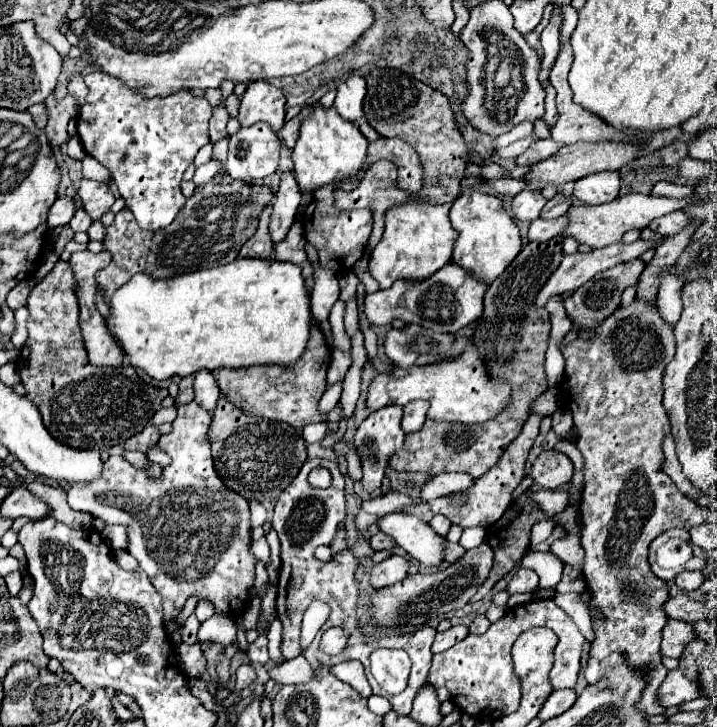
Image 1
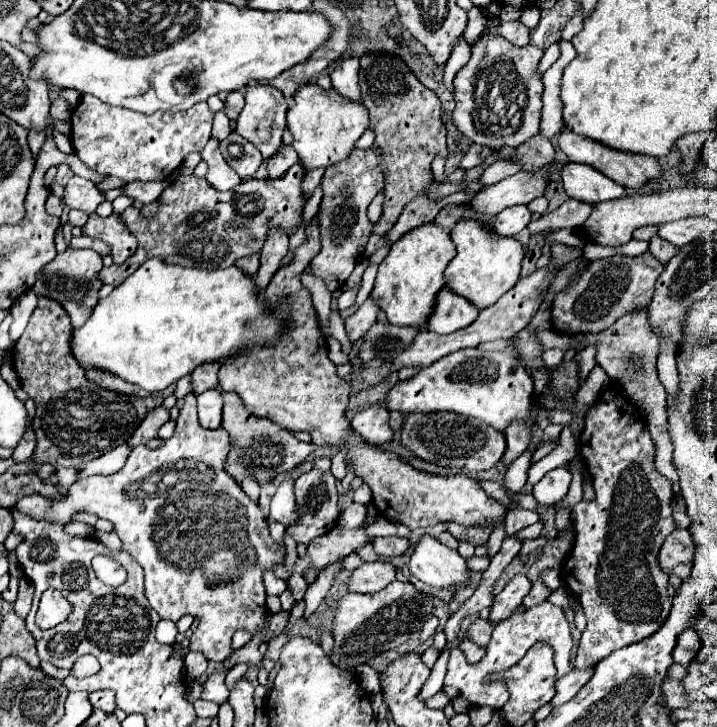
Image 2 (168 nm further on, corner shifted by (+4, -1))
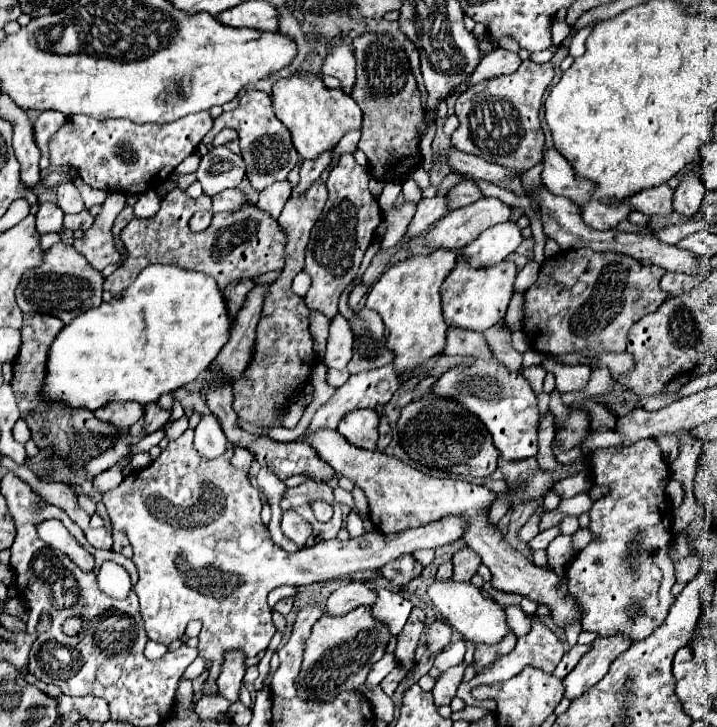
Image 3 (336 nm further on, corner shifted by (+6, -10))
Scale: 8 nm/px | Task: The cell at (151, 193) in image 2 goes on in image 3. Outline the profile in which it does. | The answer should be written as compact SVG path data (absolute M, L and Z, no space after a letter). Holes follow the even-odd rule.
M77 172L75 173L75 180L73 183L82 196L85 208L90 209L90 207L93 207L94 205L102 205L106 200L108 195L107 191L92 189L92 187L83 182Z

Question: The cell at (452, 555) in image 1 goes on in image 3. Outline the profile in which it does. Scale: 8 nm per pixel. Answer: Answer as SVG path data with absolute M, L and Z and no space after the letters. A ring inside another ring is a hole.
M518 605L504 607L504 609L506 609L506 613L508 613L508 623L510 623L510 629L514 631L514 635L516 635L516 637L528 635L528 633L530 633L530 627L532 627L530 617L528 617Z

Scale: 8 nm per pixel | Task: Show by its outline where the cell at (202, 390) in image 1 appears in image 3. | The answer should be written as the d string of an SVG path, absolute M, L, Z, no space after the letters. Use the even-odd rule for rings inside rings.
M206 415L200 419L196 427L194 449L200 453L202 459L216 459L228 449L228 439L214 415Z

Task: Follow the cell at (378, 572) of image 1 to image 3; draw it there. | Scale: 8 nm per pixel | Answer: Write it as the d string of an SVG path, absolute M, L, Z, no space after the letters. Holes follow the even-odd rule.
M350 581L348 585L338 587L326 601L326 613L328 615L346 615L348 611L356 609L358 605L372 605L376 599L376 593L370 583L362 581Z

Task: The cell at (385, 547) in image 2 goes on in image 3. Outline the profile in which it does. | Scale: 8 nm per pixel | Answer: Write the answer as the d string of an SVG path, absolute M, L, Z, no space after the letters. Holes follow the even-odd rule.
M402 555L394 561L390 561L386 567L382 567L382 575L388 583L392 583L394 587L406 585L412 579L416 579L422 573L422 565L412 557L412 555Z

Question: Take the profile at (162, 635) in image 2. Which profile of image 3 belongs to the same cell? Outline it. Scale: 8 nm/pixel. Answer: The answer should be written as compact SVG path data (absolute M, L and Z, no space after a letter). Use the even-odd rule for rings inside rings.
M148 641L148 643L146 643L146 649L144 649L144 655L146 655L148 659L158 659L158 657L162 657L166 651L168 651L166 645L162 645L162 643L154 643L154 641Z

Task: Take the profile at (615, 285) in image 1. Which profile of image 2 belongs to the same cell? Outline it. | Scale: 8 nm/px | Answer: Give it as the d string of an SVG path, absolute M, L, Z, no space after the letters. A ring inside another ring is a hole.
M650 252L642 256L612 256L604 260L588 262L586 270L580 272L570 286L554 296L552 304L552 326L560 334L596 334L612 326L622 314L642 308L652 300L654 284L664 272L664 264L658 262Z

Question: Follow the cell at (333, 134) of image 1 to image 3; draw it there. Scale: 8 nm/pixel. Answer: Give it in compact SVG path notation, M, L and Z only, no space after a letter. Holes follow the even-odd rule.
M298 71L298 75L294 75L294 77L290 75L286 79L278 79L272 85L272 105L274 105L276 117L290 129L292 143L302 159L316 159L326 149L336 147L336 143L340 141L340 137L344 133L358 129L362 125L362 111L360 111L358 103L350 95L346 95L342 89L328 89L318 75L308 73L308 71Z

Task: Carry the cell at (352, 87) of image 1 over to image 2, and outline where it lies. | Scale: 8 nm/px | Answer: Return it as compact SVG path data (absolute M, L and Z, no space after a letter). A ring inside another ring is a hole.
M348 58L344 60L332 74L332 86L334 90L342 96L348 98L350 102L360 100L360 86L358 86L358 58Z

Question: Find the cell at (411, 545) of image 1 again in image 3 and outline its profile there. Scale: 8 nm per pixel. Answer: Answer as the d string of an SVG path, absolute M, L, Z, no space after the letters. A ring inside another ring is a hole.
M432 579L428 595L432 603L440 609L444 619L454 627L454 631L458 631L466 641L472 641L474 645L498 645L510 631L504 607L498 605L496 601L488 601L486 597L482 597L480 589L472 587L472 583L460 583L452 579L448 581Z

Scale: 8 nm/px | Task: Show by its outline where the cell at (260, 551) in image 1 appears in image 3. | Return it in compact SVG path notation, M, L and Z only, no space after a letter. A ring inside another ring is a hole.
M282 586L272 590L272 593L268 595L268 605L270 608L273 608L278 601L283 598L292 597L298 588L291 586Z

